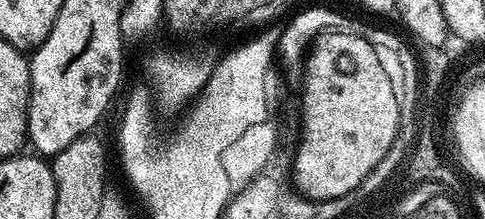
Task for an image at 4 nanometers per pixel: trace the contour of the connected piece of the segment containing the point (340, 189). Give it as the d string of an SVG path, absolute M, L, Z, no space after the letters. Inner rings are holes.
M329 31L319 34L307 50L304 58L304 88L299 97L298 144L294 149L294 168L290 173L290 177L296 180L295 192L314 201L333 200L336 197L345 196L355 190L369 173L379 165L395 141L399 123L396 121L396 101L392 101L392 89L388 89L388 79L384 77L384 73L380 73L380 65L376 65L376 57L372 57L372 49L368 49L368 45L364 45L364 41L356 41L356 37L347 37L345 33Z

